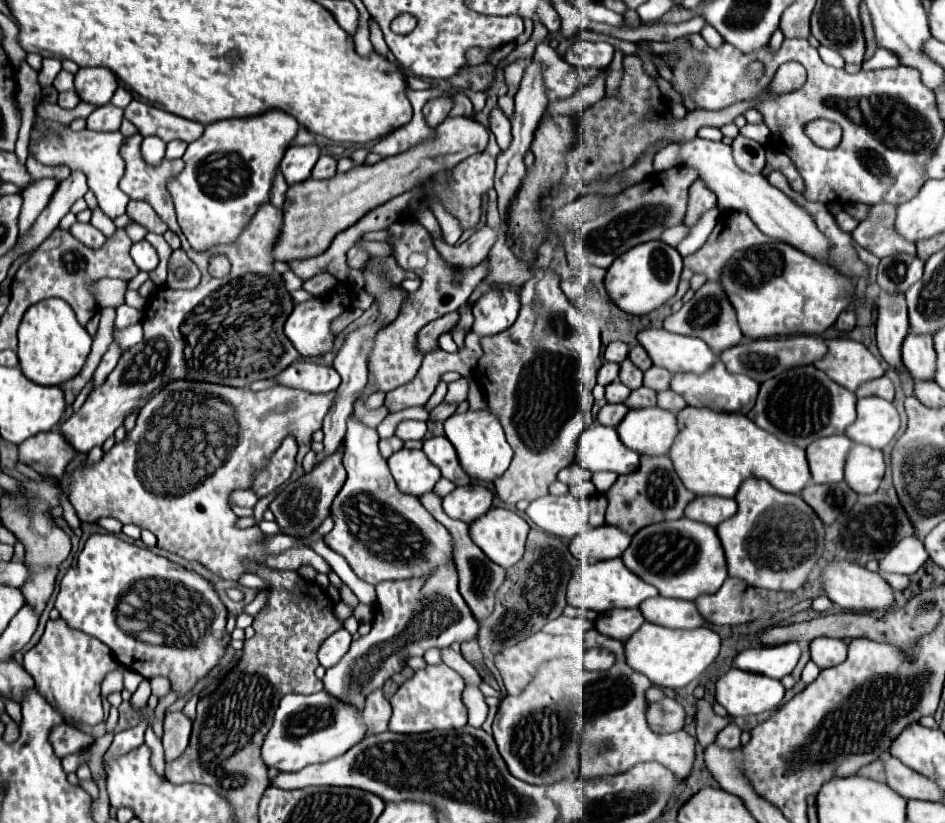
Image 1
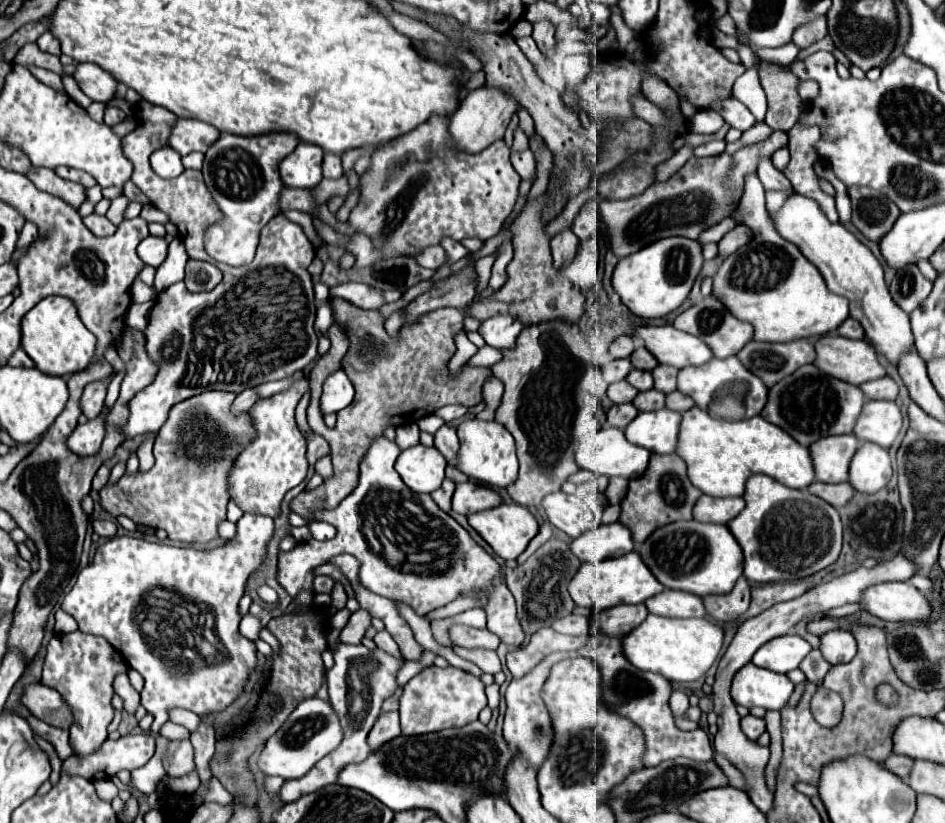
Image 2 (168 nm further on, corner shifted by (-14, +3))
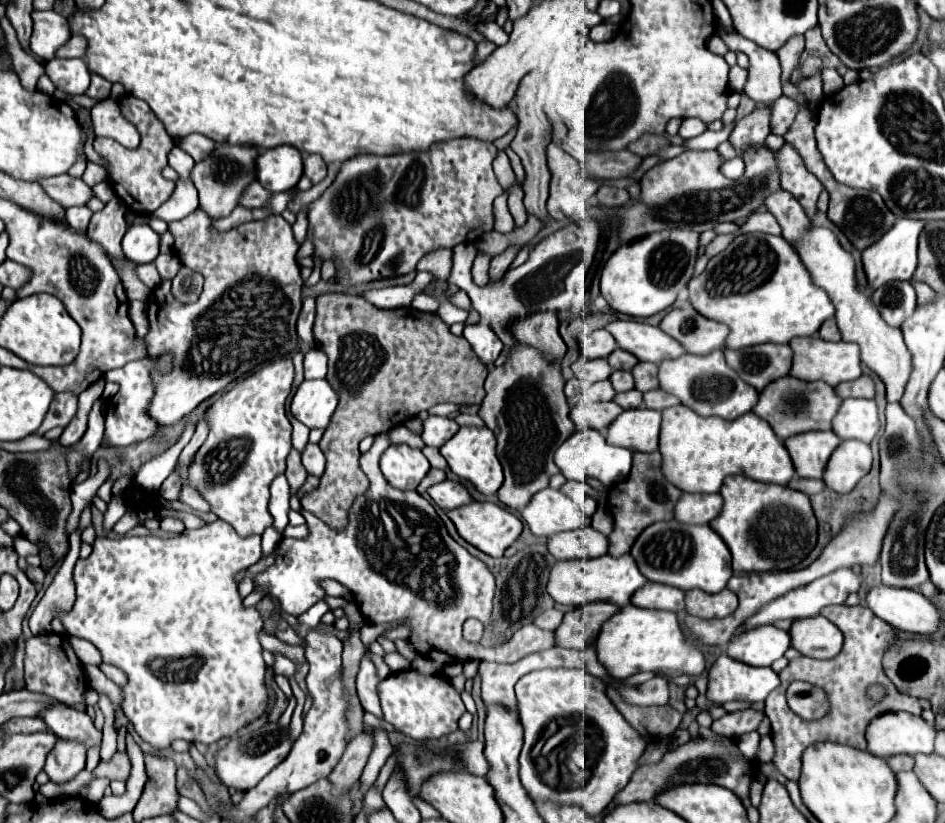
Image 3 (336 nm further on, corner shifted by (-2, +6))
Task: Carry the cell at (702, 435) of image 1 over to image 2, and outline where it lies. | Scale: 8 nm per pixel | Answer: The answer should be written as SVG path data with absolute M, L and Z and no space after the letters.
M693 407L683 413L677 455L687 463L691 483L711 497L741 497L755 469L791 489L807 489L815 481L809 447L799 445L781 427L775 427L761 415L743 421L725 421Z

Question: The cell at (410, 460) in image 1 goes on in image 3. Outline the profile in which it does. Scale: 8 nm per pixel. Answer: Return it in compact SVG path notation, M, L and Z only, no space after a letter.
M391 444L381 456L381 472L385 480L399 490L415 490L429 468L429 460L423 452L407 444Z

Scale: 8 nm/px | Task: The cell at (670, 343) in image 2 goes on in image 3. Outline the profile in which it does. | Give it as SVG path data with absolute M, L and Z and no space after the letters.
M615 320L605 326L605 330L617 340L621 350L631 352L641 362L655 362L667 358L677 358L685 354L683 346L667 336L659 326L635 322L635 320Z

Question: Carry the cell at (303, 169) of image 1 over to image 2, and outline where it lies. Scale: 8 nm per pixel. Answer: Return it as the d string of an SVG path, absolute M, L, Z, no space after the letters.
M299 143L291 155L287 155L279 173L287 187L315 187L323 179L323 149L313 143Z

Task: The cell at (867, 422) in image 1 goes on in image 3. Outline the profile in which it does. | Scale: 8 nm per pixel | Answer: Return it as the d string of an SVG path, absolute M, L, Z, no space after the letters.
M859 398L843 400L833 420L833 432L841 440L855 438L869 444L879 432L879 416L875 400L859 400Z

